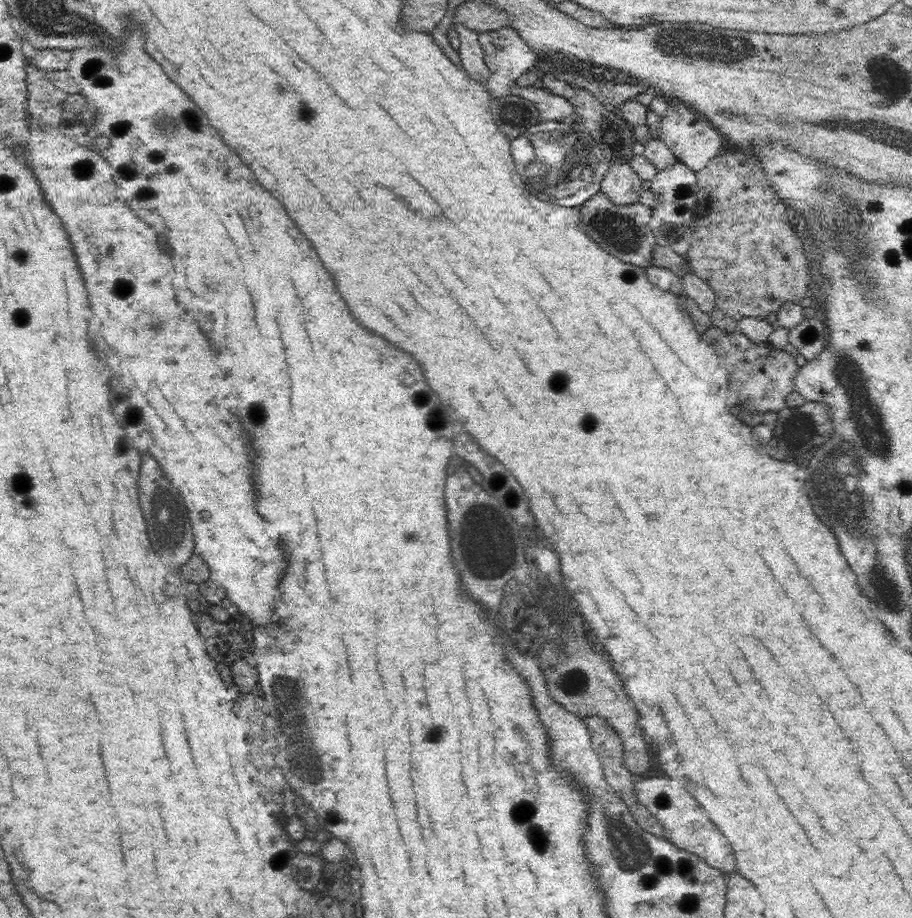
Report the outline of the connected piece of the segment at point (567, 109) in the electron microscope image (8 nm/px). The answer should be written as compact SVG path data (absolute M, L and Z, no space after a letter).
M514 82L510 91L511 95L519 95L526 100L535 102L542 121L563 121L573 112L568 95L558 96L539 84L520 86Z

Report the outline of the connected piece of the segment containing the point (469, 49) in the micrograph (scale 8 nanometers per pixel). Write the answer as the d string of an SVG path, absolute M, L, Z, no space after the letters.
M453 24L452 28L460 38L458 52L462 68L468 72L472 79L476 79L476 81L486 86L491 73L485 64L485 54L483 46L479 42L479 33L462 24Z

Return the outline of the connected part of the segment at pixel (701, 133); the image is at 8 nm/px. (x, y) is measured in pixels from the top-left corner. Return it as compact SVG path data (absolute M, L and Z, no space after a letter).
M667 99L667 111L658 125L660 134L658 140L662 140L669 149L676 155L678 161L682 161L695 173L710 164L710 160L722 150L724 138L719 132L704 118L697 116L682 102Z

